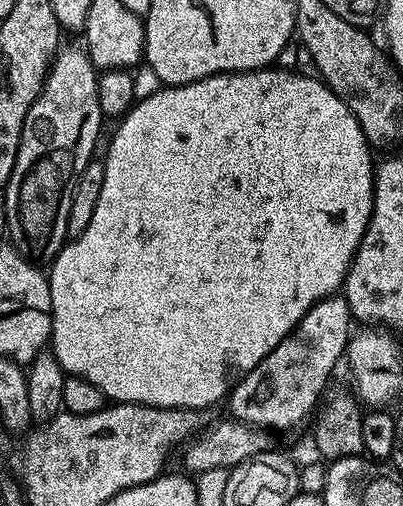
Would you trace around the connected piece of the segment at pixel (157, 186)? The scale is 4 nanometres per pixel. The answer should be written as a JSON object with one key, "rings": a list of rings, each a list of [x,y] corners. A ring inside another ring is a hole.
{"rings":[[[267,67],[264,69],[250,69],[247,73],[214,73],[210,77],[202,77],[199,81],[189,81],[186,85],[167,85],[160,87],[152,95],[141,98],[117,122],[118,130],[110,141],[110,150],[104,156],[104,168],[102,170],[102,186],[96,203],[96,211],[92,211],[92,219],[88,227],[76,238],[67,240],[60,252],[54,256],[54,260],[48,265],[48,280],[50,282],[50,294],[52,295],[52,352],[60,367],[71,377],[88,379],[111,402],[124,405],[151,405],[157,409],[196,409],[206,411],[209,405],[217,401],[225,402],[229,398],[233,387],[246,377],[262,359],[273,351],[277,345],[289,335],[308,309],[314,304],[320,303],[328,296],[337,294],[342,284],[346,281],[346,272],[360,247],[360,243],[366,234],[366,228],[370,222],[370,212],[374,206],[374,174],[372,172],[372,161],[370,165],[370,153],[366,137],[358,126],[358,120],[352,116],[349,104],[340,99],[339,94],[329,88],[325,81],[317,76],[301,77],[298,73],[285,73],[279,67]]]}

